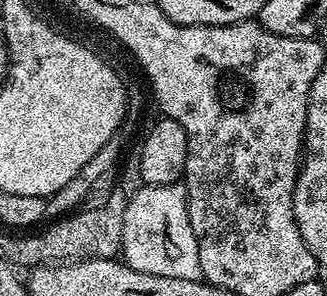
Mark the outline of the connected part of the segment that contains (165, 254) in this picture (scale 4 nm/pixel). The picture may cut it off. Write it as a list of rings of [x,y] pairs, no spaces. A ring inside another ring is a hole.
[[[141,184],[129,196],[122,223],[122,257],[130,267],[146,271],[150,275],[201,280],[198,243],[190,227],[188,191],[183,184]]]

